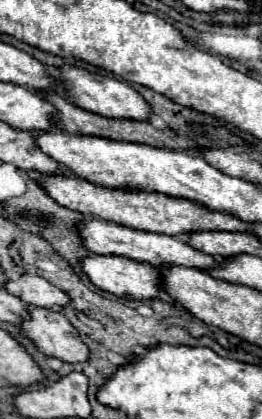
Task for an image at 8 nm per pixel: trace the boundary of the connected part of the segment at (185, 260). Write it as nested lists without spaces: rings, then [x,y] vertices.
[[[88,218],[82,228],[80,228],[80,236],[82,236],[82,244],[94,252],[94,254],[114,254],[114,256],[126,256],[130,260],[142,262],[142,264],[150,264],[150,266],[158,266],[158,268],[166,268],[166,266],[184,266],[184,268],[196,268],[196,270],[212,270],[222,266],[222,262],[218,262],[216,258],[184,244],[178,242],[172,236],[166,234],[154,234],[154,232],[138,232],[134,228],[126,228],[120,224],[110,224],[104,220],[94,220]]]

